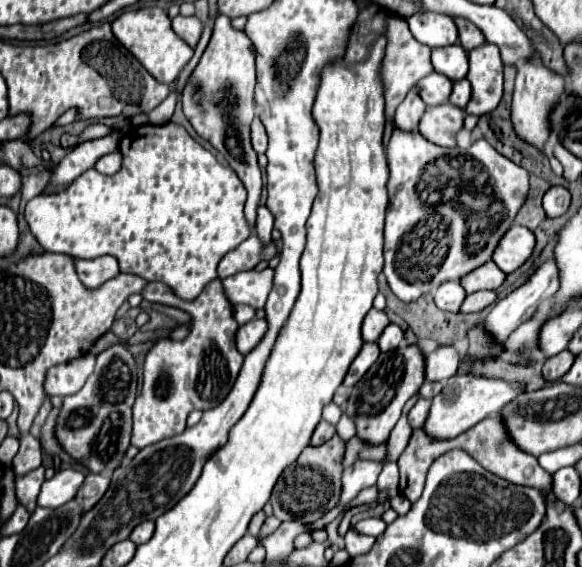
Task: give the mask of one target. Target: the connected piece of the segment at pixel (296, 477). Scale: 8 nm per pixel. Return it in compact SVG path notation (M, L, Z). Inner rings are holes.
M339 435L325 441L319 447L307 447L295 463L291 463L279 477L273 495L271 505L277 519L299 519L299 521L317 521L323 513L331 511L339 499L341 491L341 459L343 459L345 443L341 443Z

